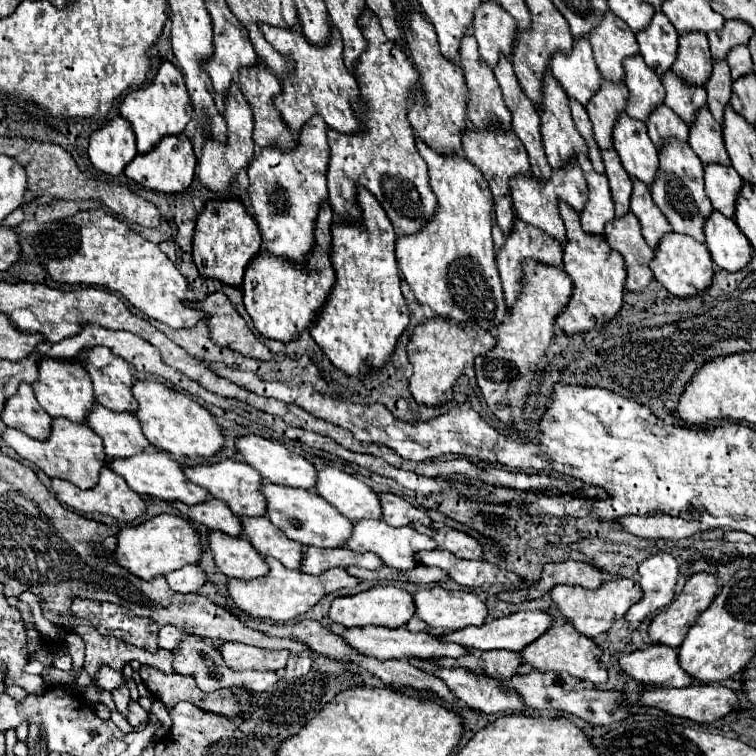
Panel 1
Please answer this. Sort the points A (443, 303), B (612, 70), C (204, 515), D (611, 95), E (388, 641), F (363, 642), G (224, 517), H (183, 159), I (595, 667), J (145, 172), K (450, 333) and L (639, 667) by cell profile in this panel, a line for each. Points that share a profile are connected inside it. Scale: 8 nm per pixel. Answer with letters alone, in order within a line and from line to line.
A
B
C G
D
E F
H J
I
K
L

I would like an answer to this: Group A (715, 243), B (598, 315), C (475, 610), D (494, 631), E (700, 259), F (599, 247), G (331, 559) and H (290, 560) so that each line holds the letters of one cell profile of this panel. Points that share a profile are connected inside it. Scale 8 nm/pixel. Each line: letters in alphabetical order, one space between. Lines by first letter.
A
B F
C
D
E
G
H

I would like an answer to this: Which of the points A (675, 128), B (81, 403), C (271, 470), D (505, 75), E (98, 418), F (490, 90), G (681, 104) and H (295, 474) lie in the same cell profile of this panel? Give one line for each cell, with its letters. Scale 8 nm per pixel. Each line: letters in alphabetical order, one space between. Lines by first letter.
A
B
C H
D
E
F
G

